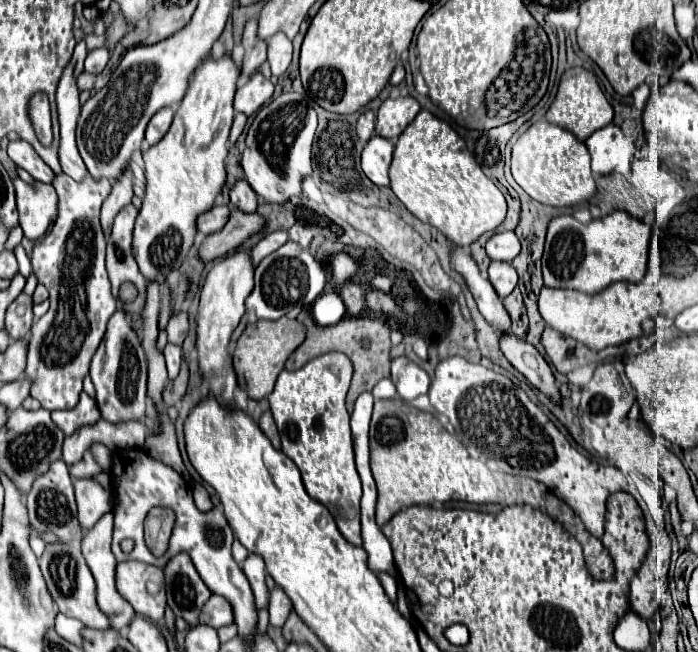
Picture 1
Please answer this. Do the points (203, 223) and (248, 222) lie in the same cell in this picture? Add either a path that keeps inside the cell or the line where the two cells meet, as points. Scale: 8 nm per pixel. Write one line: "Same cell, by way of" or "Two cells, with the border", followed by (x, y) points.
Two cells, with the border (205, 236), (221, 231), (224, 228), (224, 225), (226, 225), (227, 223), (227, 218), (229, 218), (230, 216), (230, 206)

